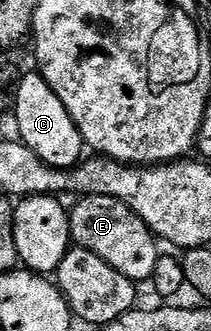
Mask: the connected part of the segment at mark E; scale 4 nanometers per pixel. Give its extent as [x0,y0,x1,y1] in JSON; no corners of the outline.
[69,194,161,283]

